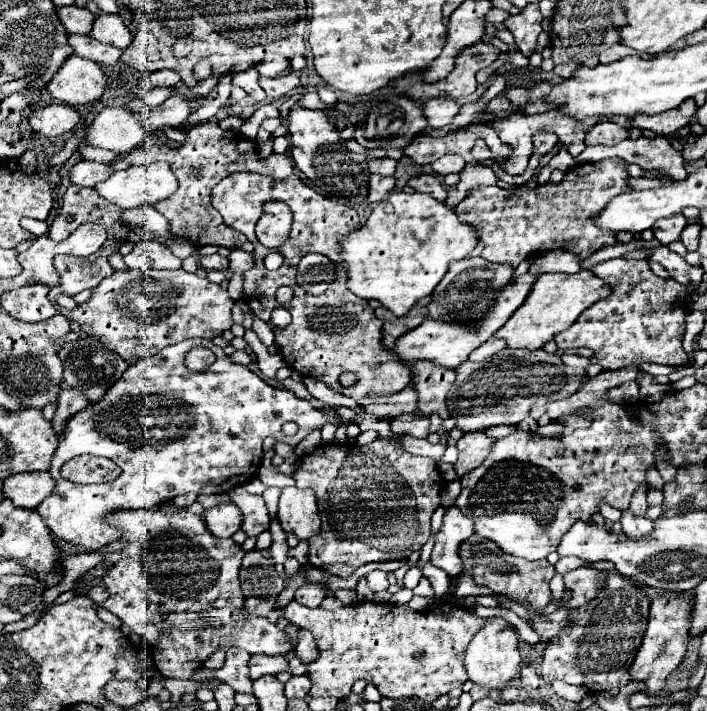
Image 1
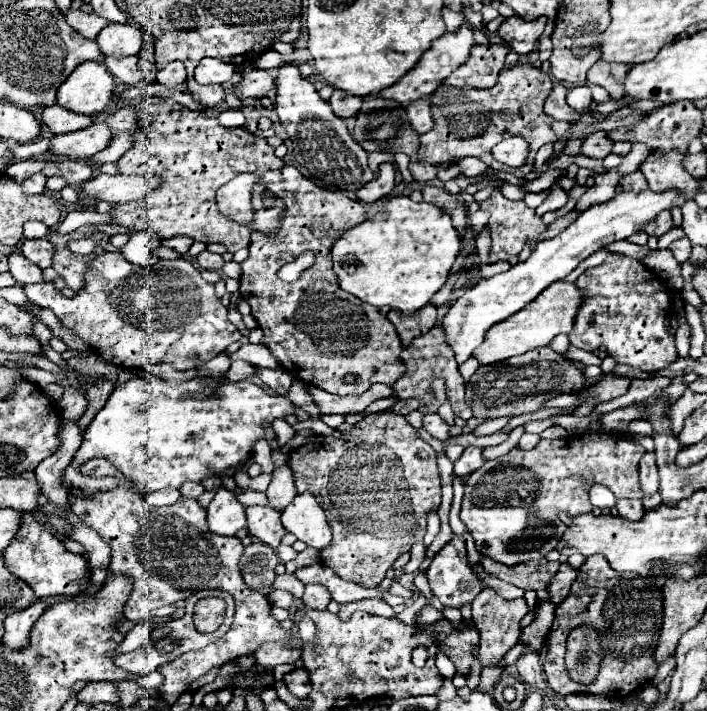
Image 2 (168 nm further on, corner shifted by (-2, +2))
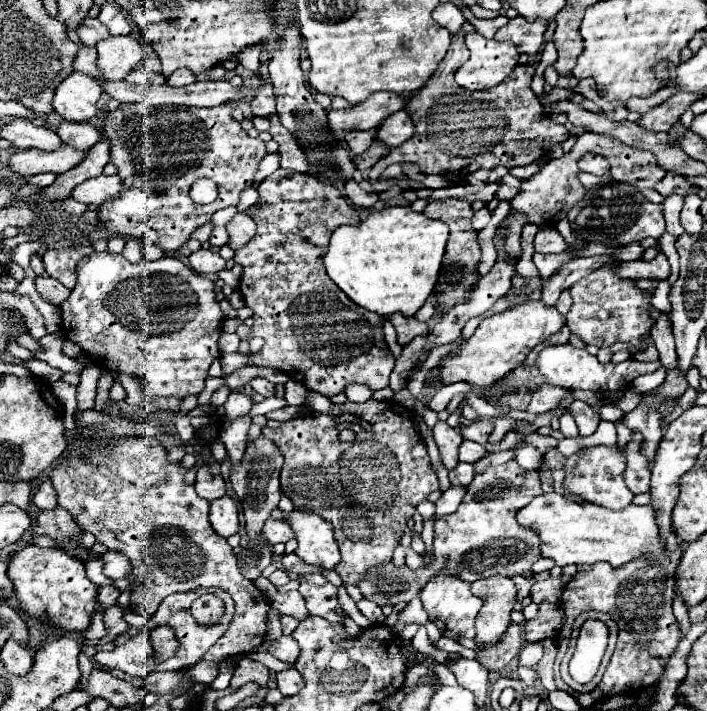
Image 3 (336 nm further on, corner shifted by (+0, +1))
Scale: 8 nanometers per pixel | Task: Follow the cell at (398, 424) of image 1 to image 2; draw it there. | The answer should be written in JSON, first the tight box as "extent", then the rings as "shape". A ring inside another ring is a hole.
{"extent":[423,414,449,440],"shape":[[[425,414],[423,416],[423,426],[427,428],[427,432],[437,438],[437,440],[445,440],[449,438],[449,426],[443,422],[443,418],[439,414]]]}

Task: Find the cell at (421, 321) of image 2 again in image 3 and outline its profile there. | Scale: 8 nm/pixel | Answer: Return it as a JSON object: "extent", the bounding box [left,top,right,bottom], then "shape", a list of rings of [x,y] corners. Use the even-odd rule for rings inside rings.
{"extent":[389,313,429,345],"shape":[[[394,313],[389,319],[391,319],[391,323],[393,323],[395,331],[397,331],[397,343],[399,343],[399,345],[407,345],[407,343],[411,343],[415,337],[427,335],[427,331],[429,331],[429,329],[427,329],[427,323],[421,323],[421,321],[417,321],[415,317],[407,319],[407,317],[403,317],[401,313]]]}

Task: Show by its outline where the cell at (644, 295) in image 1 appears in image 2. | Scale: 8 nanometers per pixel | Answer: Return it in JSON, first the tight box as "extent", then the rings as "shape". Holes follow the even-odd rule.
{"extent":[569,254,679,372],"shape":[[[610,254],[601,266],[587,268],[577,278],[577,286],[585,290],[587,300],[577,314],[577,322],[573,330],[569,332],[569,342],[573,346],[587,352],[593,352],[599,346],[605,346],[607,354],[615,358],[617,364],[629,364],[643,372],[661,370],[679,358],[675,348],[675,336],[669,334],[669,328],[667,328],[667,316],[671,308],[671,294],[669,294],[667,282],[661,280],[641,261],[626,255]]]}

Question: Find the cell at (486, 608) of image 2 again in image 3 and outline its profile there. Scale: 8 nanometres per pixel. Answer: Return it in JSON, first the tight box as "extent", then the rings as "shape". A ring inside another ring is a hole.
{"extent":[471,575,517,645],"shape":[[[503,575],[477,579],[471,583],[471,593],[483,601],[483,607],[477,615],[475,641],[479,645],[497,643],[511,623],[511,611],[517,597],[515,583]]]}

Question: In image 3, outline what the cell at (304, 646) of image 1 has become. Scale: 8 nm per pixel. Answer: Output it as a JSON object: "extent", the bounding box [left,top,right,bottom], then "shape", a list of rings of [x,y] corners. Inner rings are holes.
{"extent":[267,591,307,621],"shape":[[[289,591],[289,593],[273,593],[267,597],[269,605],[279,609],[285,615],[293,615],[299,621],[303,621],[307,617],[307,607],[303,603],[303,597],[299,595],[299,591]]]}

